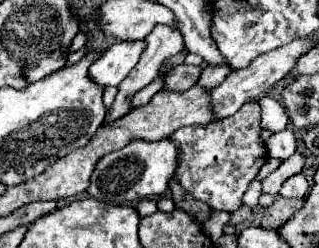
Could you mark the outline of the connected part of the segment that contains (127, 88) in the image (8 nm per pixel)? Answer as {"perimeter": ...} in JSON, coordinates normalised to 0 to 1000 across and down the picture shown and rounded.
{"perimeter":[[[489,101],[489,117],[458,149],[458,198],[433,246],[433,262],[401,294],[401,310],[370,343],[370,383],[357,423],[345,431],[332,488],[376,480],[408,448],[408,399],[426,367],[476,335],[502,310],[508,262],[558,222],[577,198],[577,149],[552,109]]]}

